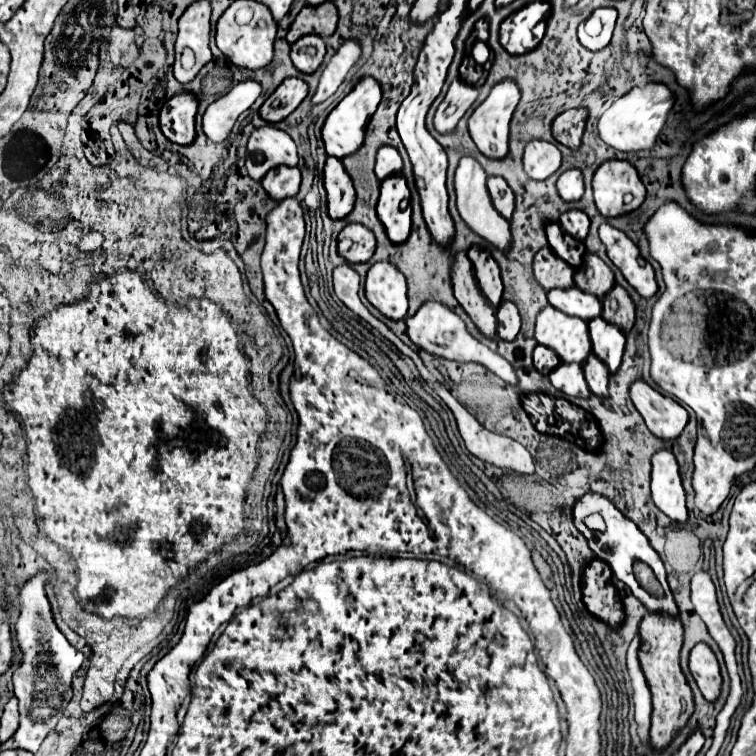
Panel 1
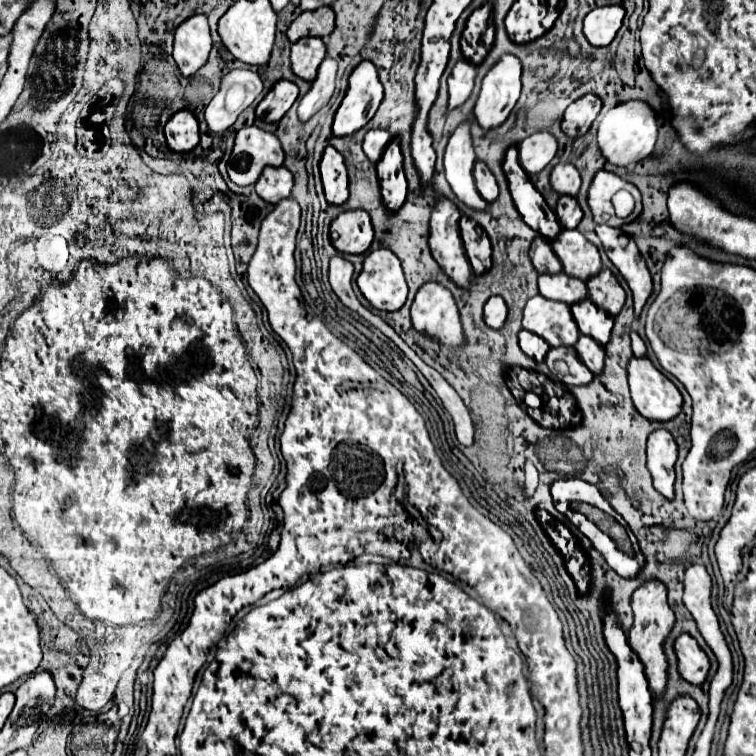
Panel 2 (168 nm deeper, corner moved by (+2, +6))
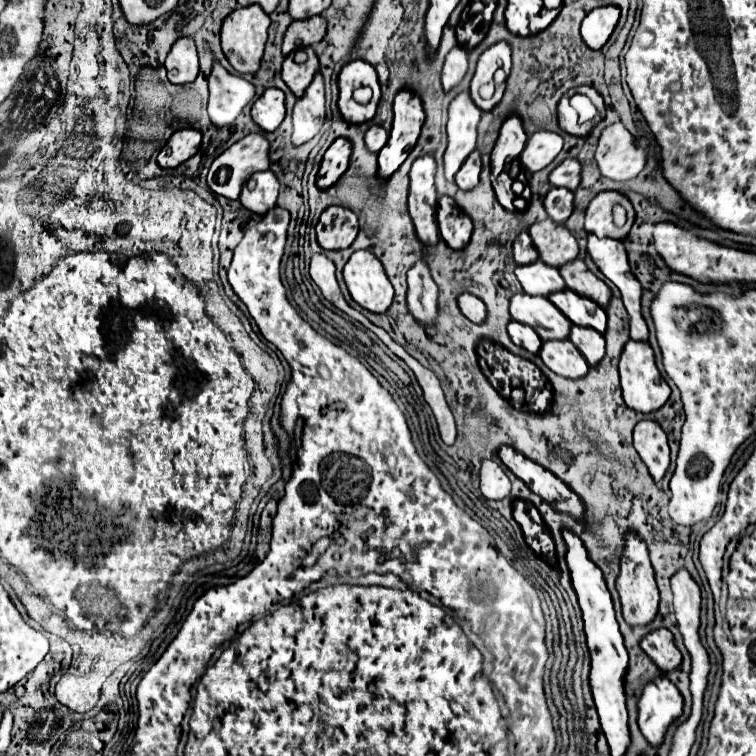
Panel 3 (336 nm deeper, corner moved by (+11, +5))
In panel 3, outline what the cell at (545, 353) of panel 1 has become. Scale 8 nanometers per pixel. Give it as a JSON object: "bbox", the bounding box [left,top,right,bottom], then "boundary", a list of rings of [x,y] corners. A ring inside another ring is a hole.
{"bbox":[507,320,543,354],"boundary":[[[513,320],[507,330],[509,330],[511,340],[513,340],[517,346],[521,346],[521,348],[533,352],[533,354],[539,352],[539,348],[541,348],[543,342],[541,342],[541,338],[537,336],[537,332],[533,332],[533,328],[529,328],[527,324],[517,324],[517,322]]]}

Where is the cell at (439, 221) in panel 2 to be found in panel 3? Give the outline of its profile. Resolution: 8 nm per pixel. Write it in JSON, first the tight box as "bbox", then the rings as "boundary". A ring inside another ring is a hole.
{"bbox":[409,154,439,246],"boundary":[[[425,154],[413,162],[411,188],[409,188],[409,212],[415,224],[419,240],[427,246],[439,242],[437,228],[437,192],[435,192],[435,158]]]}

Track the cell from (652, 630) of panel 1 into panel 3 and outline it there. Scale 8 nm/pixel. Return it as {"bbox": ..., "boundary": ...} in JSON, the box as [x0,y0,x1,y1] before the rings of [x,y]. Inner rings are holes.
{"bbox":[617,532,659,626],"boundary":[[[633,532],[625,534],[625,546],[621,552],[621,572],[617,576],[617,592],[623,604],[623,618],[627,620],[627,624],[647,626],[655,618],[659,592],[657,592],[653,568],[649,562],[649,550],[647,550],[647,544]]]}

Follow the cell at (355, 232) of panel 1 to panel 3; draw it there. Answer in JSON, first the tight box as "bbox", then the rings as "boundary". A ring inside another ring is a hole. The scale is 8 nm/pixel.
{"bbox":[317,206,357,250],"boundary":[[[329,206],[317,222],[317,242],[325,250],[349,248],[357,232],[357,216],[343,206]]]}

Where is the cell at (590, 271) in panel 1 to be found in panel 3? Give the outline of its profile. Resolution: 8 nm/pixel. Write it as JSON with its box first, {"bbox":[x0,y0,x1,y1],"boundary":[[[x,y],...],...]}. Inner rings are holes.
{"bbox":[529,218,579,268],"boundary":[[[545,218],[541,222],[535,222],[529,228],[529,234],[539,252],[539,258],[545,264],[559,268],[559,266],[575,260],[579,254],[575,236],[561,222]]]}

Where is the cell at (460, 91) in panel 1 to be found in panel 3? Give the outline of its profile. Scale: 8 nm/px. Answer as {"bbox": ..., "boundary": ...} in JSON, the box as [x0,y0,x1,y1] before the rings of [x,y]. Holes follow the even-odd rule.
{"bbox":[441,46,467,90],"boundary":[[[455,46],[447,54],[445,64],[443,64],[443,74],[441,74],[443,88],[451,90],[455,84],[459,84],[463,80],[465,72],[467,72],[467,48]]]}

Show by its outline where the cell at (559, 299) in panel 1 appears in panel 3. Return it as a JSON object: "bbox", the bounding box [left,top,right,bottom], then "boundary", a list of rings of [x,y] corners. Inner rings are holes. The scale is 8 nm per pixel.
{"bbox":[515,260,567,296],"boundary":[[[541,260],[527,266],[517,266],[515,274],[523,290],[533,296],[549,296],[553,292],[559,292],[561,288],[567,288],[559,270]]]}

